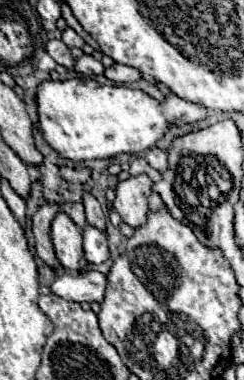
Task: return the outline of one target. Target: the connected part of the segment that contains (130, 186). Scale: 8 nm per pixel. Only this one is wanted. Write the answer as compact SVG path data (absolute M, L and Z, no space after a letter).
M137 175L121 181L115 189L113 207L121 215L121 219L133 229L147 223L147 197L151 195L151 185L153 181L147 175Z

